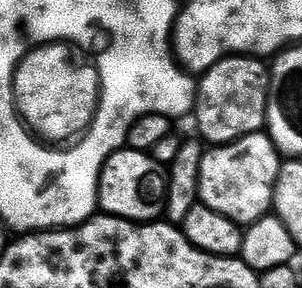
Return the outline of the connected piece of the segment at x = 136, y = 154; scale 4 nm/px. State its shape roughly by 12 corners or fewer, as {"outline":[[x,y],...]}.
{"outline":[[117,150],[100,172],[98,206],[155,222],[168,204],[166,166]]}

